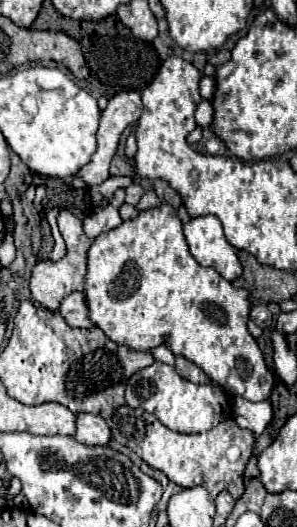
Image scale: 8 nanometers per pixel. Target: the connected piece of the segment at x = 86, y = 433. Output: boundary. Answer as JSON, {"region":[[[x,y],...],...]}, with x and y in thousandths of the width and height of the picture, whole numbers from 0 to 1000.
{"region":[[[263,784],[256,791],[256,825],[249,833],[283,844],[364,844],[370,837],[370,810],[364,803],[310,784]]]}

